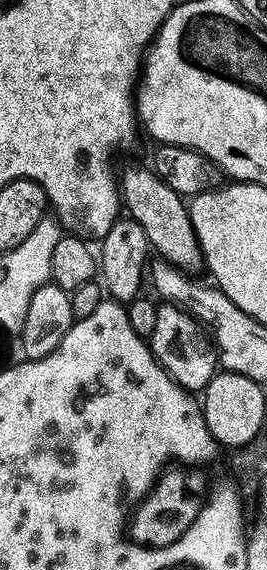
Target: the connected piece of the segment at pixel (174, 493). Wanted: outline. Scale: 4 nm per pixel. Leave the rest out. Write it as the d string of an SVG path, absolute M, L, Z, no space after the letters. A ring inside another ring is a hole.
M174 466L159 475L154 487L142 497L129 517L128 536L133 543L148 548L168 548L172 542L185 537L208 492L206 480L198 472L201 471L194 466Z

